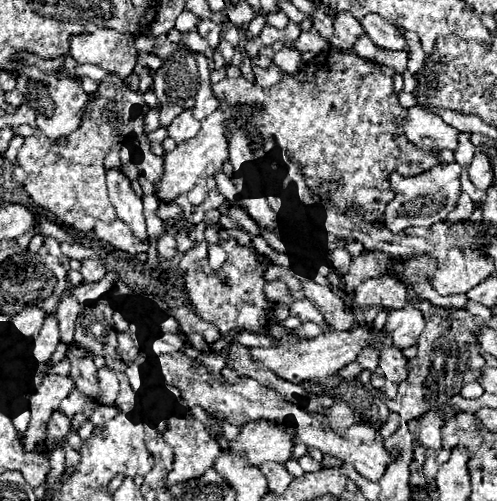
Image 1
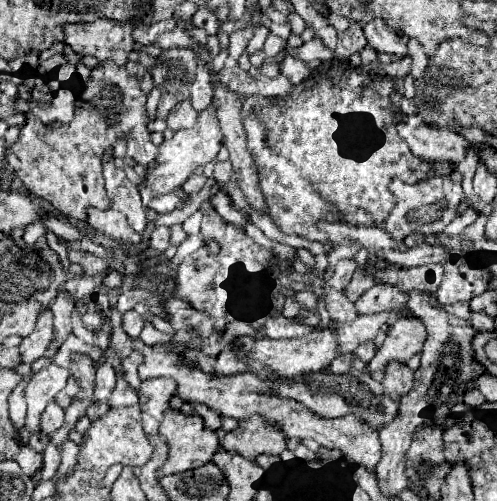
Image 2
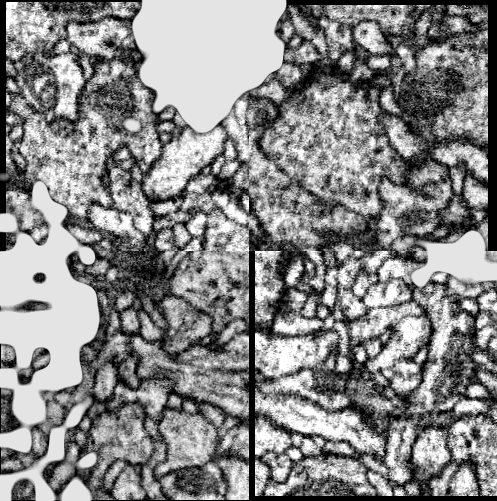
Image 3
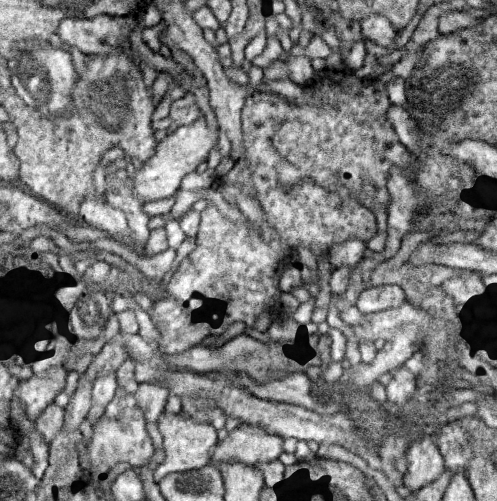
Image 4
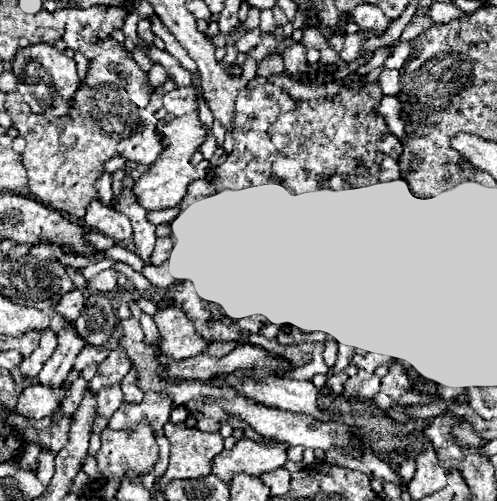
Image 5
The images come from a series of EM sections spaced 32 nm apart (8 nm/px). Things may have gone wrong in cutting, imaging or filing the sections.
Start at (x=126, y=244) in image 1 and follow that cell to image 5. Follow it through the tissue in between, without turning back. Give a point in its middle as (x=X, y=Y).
(x=98, y=217)

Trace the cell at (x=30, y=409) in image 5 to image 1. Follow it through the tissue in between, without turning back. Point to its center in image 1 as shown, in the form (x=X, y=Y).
(x=45, y=401)

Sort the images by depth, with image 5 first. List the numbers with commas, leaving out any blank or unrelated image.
5, 4, 3, 2, 1

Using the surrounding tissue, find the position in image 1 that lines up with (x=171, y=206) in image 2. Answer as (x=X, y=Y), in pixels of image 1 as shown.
(x=174, y=215)

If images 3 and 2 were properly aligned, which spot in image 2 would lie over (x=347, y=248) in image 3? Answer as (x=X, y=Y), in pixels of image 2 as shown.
(x=357, y=244)

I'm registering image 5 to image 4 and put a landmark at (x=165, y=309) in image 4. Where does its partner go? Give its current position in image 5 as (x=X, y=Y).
(x=171, y=317)

